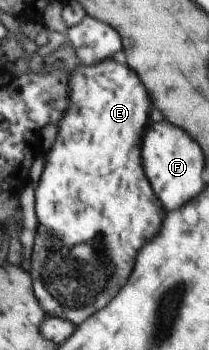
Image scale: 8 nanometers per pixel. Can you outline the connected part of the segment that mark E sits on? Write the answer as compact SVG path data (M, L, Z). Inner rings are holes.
M112 59L104 60L93 66L80 64L78 69L72 72L69 96L70 105L67 114L59 123L58 141L55 140L50 149L50 153L46 159L46 166L44 167L37 190L35 191L39 226L32 256L32 265L28 267L28 270L33 277L33 286L38 301L42 301L42 307L44 307L45 312L52 317L64 318L65 320L71 321L78 327L80 324L84 324L84 321L88 317L92 317L94 313L98 313L100 309L104 309L120 293L120 289L128 283L140 249L160 233L160 229L164 225L164 219L166 219L166 209L164 209L162 201L156 197L156 193L152 191L152 185L150 185L150 181L148 181L148 177L144 173L144 167L142 167L142 155L140 155L140 151L142 151L142 143L145 139L144 131L151 124L148 115L150 115L150 109L152 109L152 99L150 99L150 95L148 95L148 91L144 87L144 83L140 81L140 77L130 67L120 65L120 63L116 63ZM88 247L90 247L90 251L86 251L86 259L96 255L96 261L80 261L80 257L72 255L72 251L76 251L76 249L88 249Z

